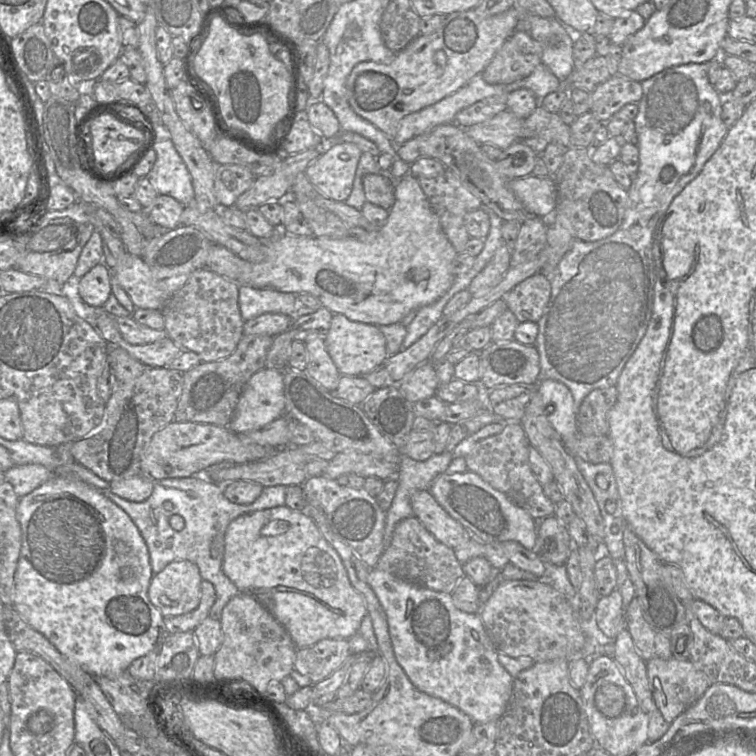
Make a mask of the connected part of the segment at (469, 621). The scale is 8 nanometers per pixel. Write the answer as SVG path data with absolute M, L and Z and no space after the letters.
M374 567L369 576L367 583L374 591L377 596L384 612L386 615L388 623L388 631L393 647L393 652L398 664L404 670L405 674L411 681L411 683L421 692L426 693L430 696L439 698L444 702L456 707L467 716L474 723L486 723L490 721L498 721L503 715L506 706L510 700L512 686L513 686L513 677L507 672L507 670L499 663L498 661L498 651L490 640L483 622L478 614L469 614L463 611L460 611L453 603L451 594L435 592L427 588L415 585L413 583L407 582L403 579L400 579L392 574L380 570Z

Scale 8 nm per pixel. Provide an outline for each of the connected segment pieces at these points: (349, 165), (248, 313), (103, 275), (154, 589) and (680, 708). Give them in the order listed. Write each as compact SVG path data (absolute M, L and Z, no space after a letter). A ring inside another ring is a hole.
M353 143L336 144L322 152L304 173L323 196L345 202L353 190L362 153Z
M240 285L238 304L241 316L245 321L269 313L293 316L297 309L297 295Z
M102 263L91 268L78 282L81 299L92 307L102 307L112 294L110 270Z
M174 561L153 574L147 595L164 617L187 614L199 605L202 581L195 564Z
M650 659L646 661L647 677L653 700L663 719L669 724L685 710L696 703L712 685L706 675L690 661L671 659Z

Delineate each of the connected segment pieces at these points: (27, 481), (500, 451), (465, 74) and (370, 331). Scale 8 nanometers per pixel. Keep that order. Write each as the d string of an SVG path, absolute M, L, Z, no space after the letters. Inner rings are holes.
M37 463L15 465L4 472L4 480L9 482L18 497L22 497L53 476L53 472Z
M504 424L505 429L476 443L472 451L464 457L467 469L478 474L485 482L505 494L514 504L524 509L535 520L552 516L556 504L544 493L543 486L534 476L529 464L530 444L523 425Z
M515 5L489 17L481 17L473 9L444 15L441 26L436 31L416 37L403 50L396 53L391 63L380 64L371 61L358 63L345 83L351 107L359 116L393 138L400 122L406 116L445 99L467 85L474 76L482 74L504 42L519 29L525 13L527 12Z
M333 314L331 326L323 335L326 349L341 375L364 377L383 366L388 358L386 338L377 325L356 322Z

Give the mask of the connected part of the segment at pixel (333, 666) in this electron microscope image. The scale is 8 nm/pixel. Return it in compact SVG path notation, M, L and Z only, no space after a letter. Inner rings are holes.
M323 639L297 650L294 670L317 683L330 676L349 656L346 639Z

